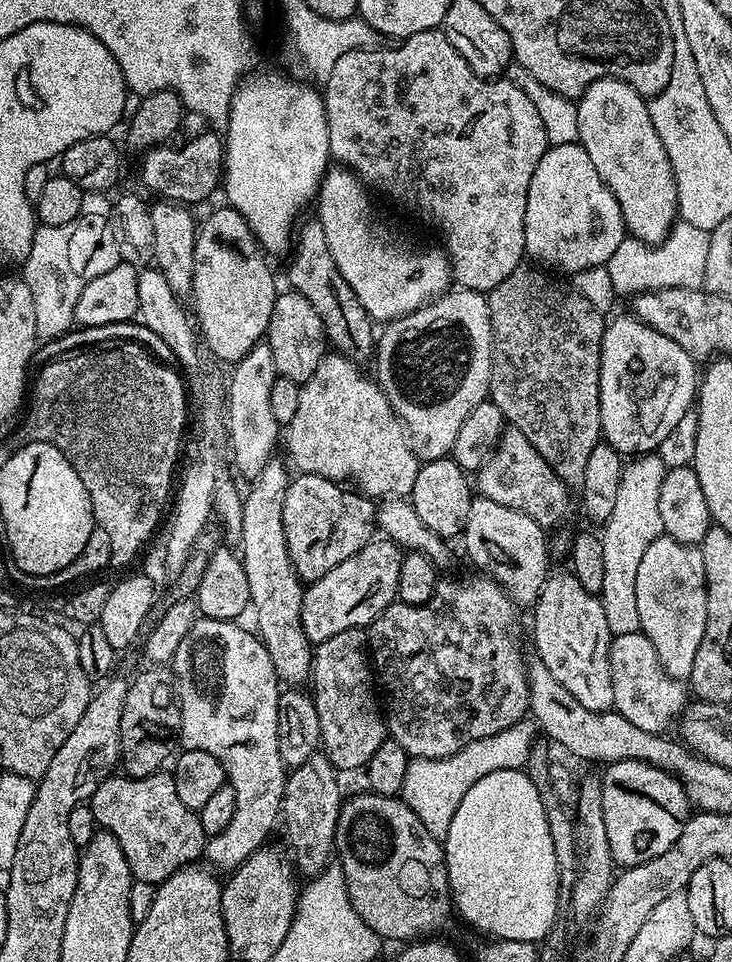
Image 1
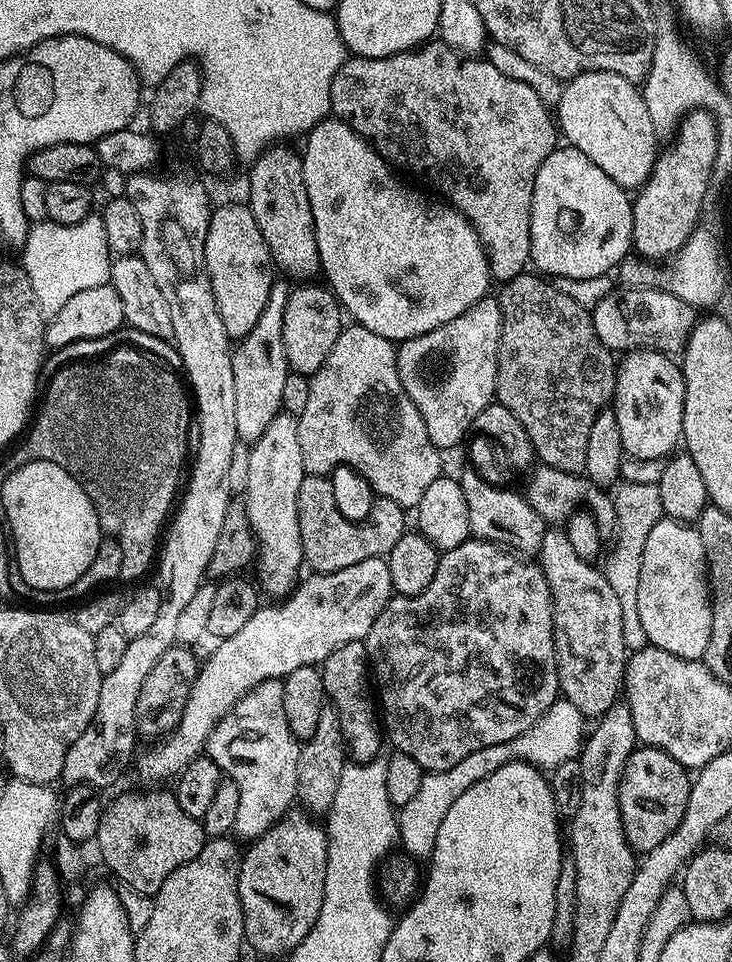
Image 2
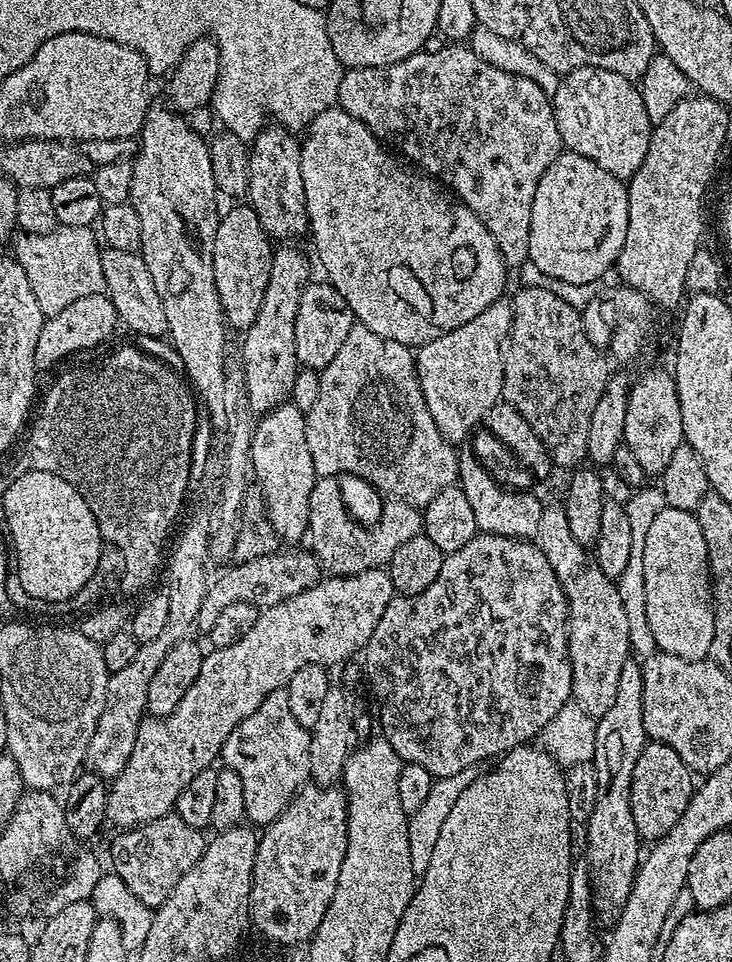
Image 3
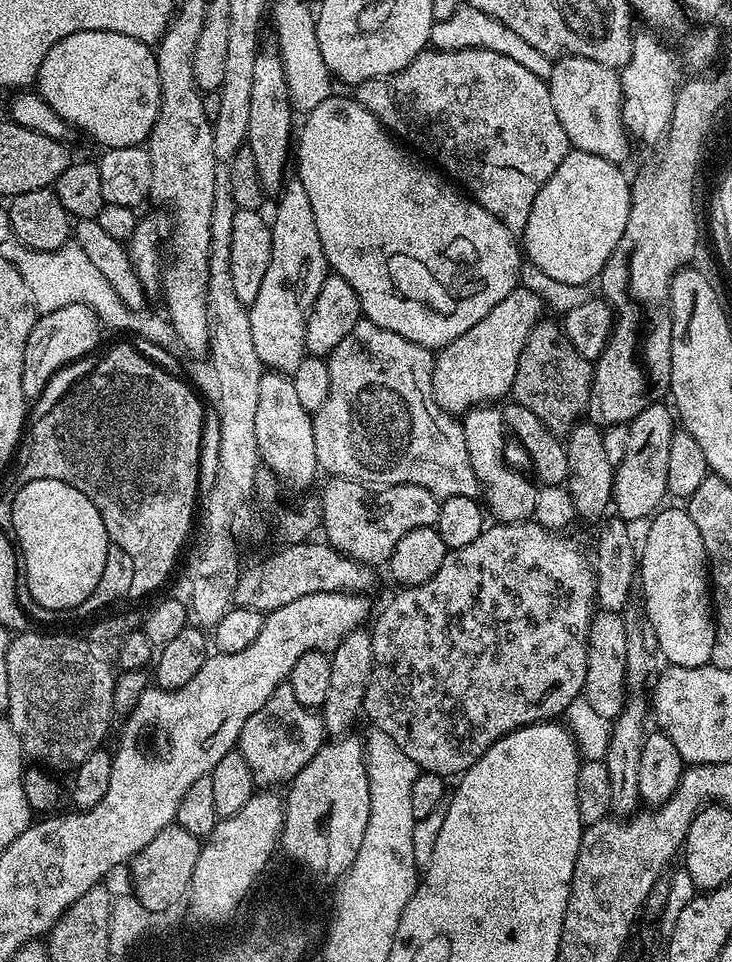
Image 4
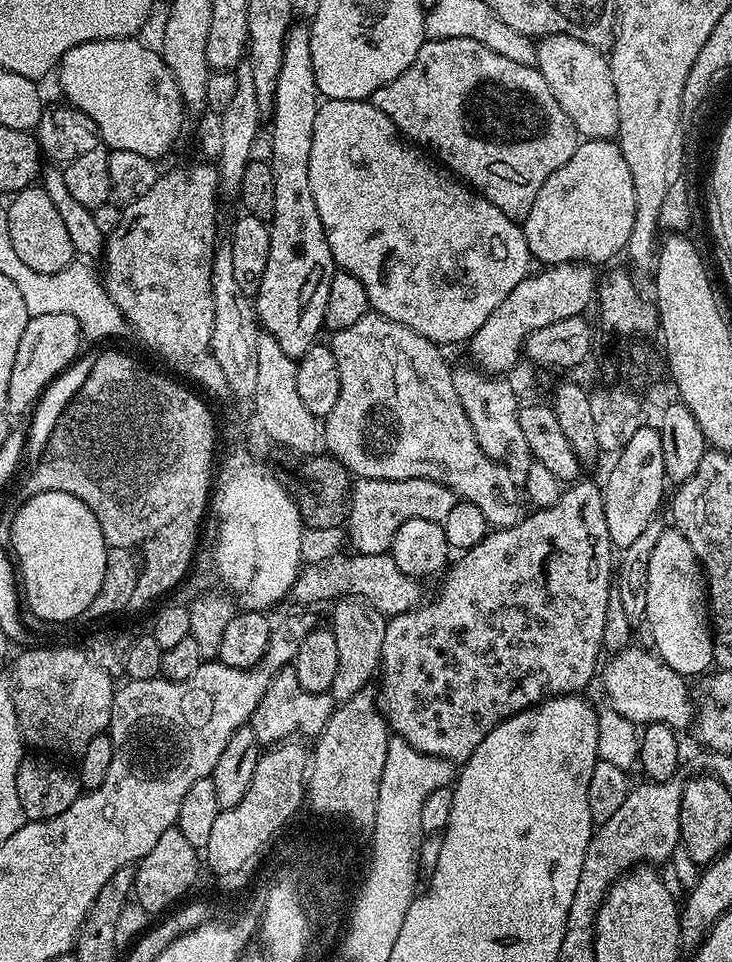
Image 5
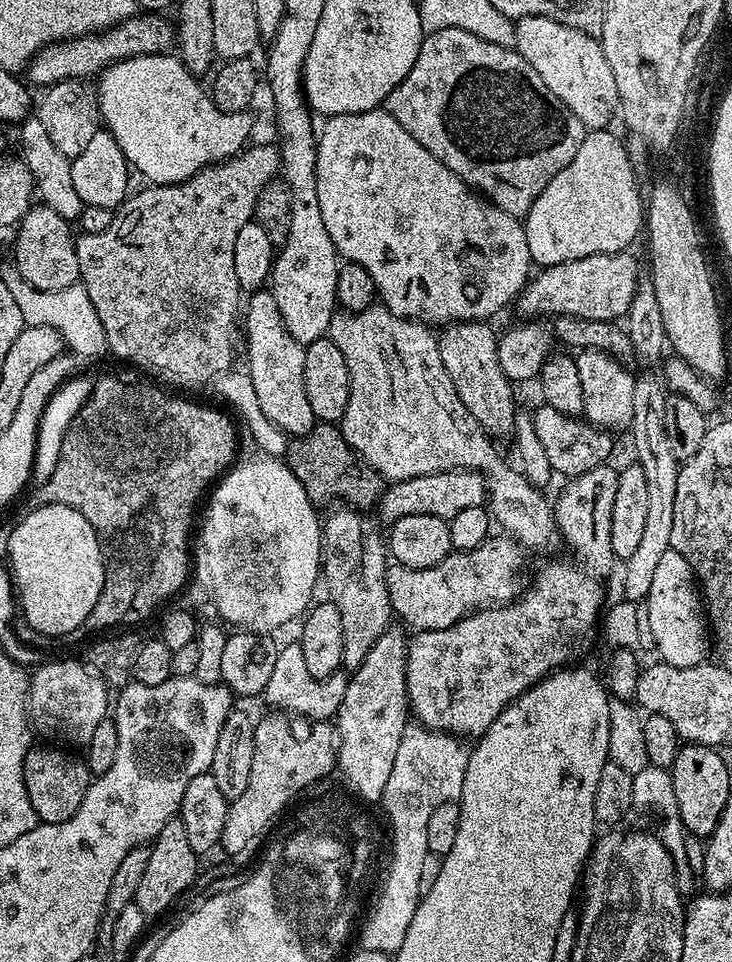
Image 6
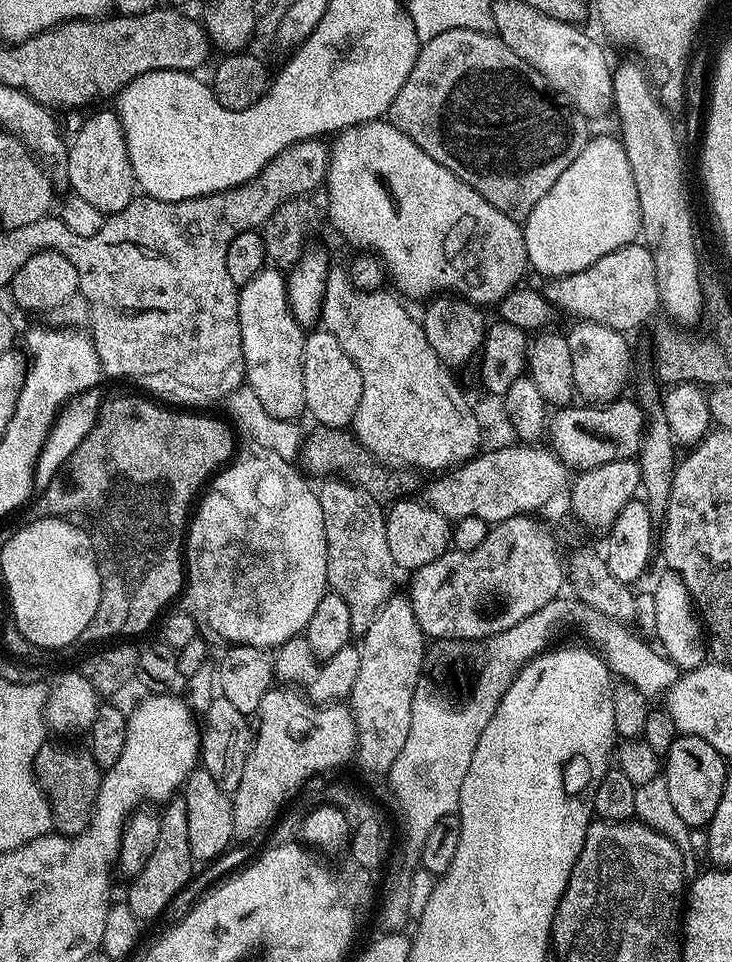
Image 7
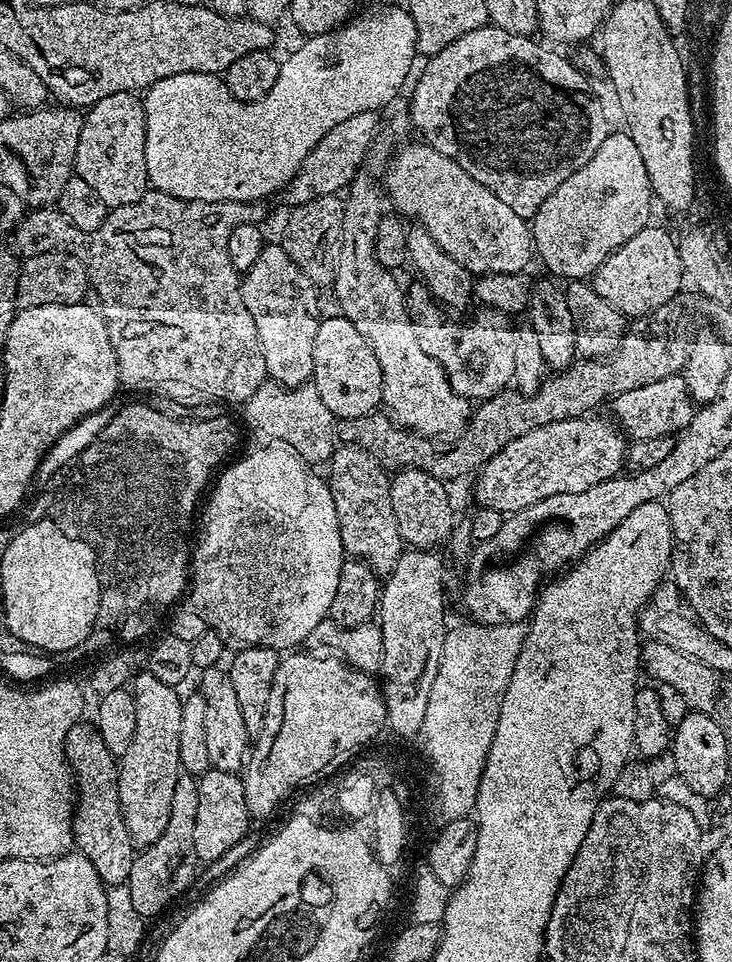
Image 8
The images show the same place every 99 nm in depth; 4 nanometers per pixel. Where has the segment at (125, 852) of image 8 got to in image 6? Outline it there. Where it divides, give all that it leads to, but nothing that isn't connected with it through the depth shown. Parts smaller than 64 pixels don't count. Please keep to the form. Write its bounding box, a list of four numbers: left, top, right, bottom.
[23,746,92,824]

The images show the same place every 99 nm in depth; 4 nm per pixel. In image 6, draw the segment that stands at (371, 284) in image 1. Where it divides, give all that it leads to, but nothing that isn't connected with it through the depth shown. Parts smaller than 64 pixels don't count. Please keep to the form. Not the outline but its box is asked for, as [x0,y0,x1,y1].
[316,110,532,326]

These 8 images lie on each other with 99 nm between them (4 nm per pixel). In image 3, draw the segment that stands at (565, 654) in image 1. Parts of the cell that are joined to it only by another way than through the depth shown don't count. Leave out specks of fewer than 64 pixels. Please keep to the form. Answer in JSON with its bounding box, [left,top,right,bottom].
[534,506,630,718]

